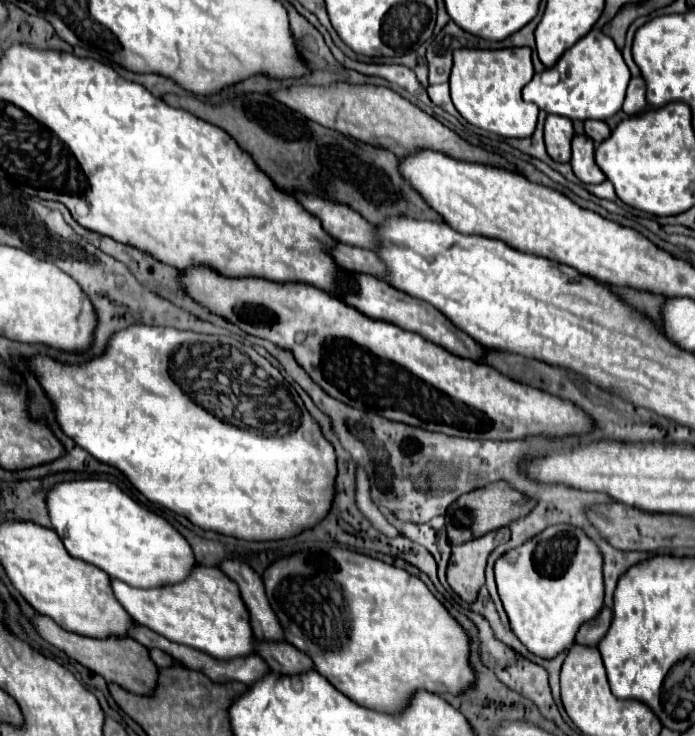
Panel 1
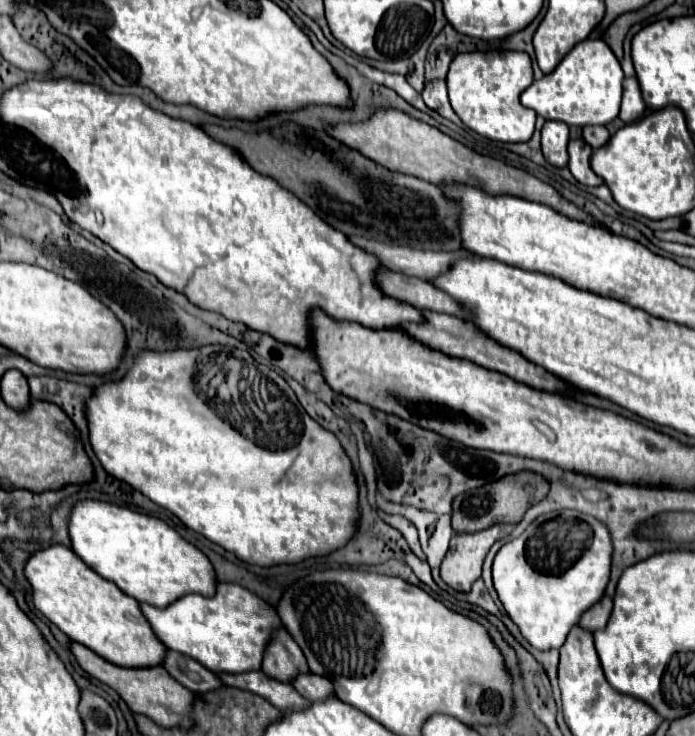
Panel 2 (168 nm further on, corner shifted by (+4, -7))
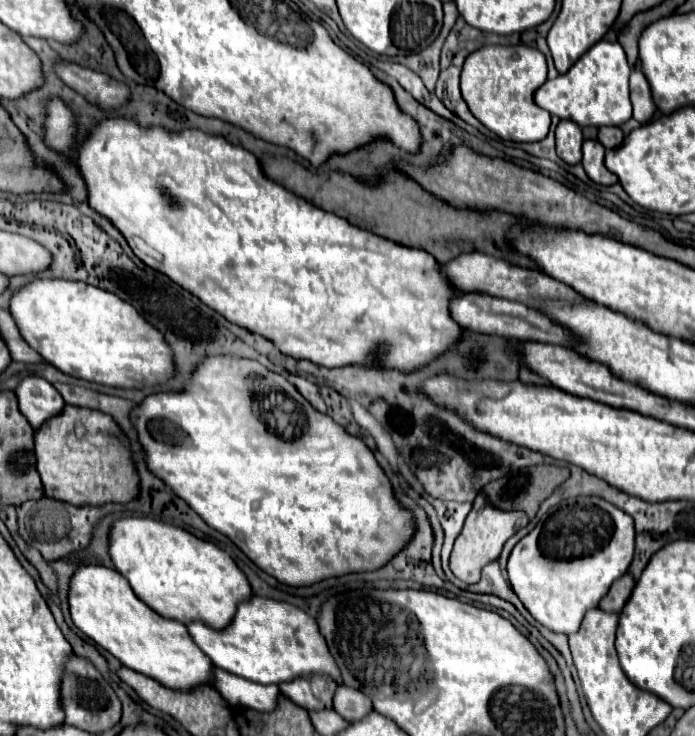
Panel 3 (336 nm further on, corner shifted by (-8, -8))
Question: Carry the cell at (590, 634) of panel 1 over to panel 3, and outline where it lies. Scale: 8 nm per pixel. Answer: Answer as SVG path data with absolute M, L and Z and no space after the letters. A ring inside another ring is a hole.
M630 574L618 578L608 590L608 594L600 600L598 608L604 612L620 612L632 594L632 588L634 588L634 580Z

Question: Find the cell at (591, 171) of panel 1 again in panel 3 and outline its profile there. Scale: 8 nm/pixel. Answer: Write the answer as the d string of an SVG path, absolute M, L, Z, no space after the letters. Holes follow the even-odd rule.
M586 140L582 144L582 154L582 166L590 180L604 186L618 182L618 178L604 166L604 146L598 140Z

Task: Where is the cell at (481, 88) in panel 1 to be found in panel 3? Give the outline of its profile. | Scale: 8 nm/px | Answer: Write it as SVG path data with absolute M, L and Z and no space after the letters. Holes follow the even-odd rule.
M484 46L472 52L462 68L460 88L470 112L494 134L512 142L544 140L550 114L536 106L534 92L546 82L546 58L528 46Z

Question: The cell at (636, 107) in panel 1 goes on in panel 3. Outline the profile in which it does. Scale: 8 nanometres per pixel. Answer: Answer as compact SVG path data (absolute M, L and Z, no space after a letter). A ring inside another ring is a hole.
M634 70L630 76L630 100L634 106L634 118L640 124L646 124L654 116L656 106L654 106L652 94L650 94L650 84L648 84L646 76L638 70Z

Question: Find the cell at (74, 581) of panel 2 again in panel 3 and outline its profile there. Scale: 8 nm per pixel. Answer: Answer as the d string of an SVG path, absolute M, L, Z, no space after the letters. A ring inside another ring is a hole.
M80 564L68 584L68 606L76 628L116 656L126 668L144 672L176 690L192 690L196 684L210 680L212 662L200 652L200 648L196 648L186 626L148 608L132 592L128 580L116 570L96 564Z

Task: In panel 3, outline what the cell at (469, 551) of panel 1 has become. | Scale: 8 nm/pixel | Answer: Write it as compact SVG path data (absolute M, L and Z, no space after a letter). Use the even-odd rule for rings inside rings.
M478 494L478 498L472 504L472 510L464 522L464 528L460 536L454 542L454 550L450 554L450 570L456 578L460 578L466 584L476 584L480 582L480 572L486 564L494 562L500 552L504 542L518 530L518 526L528 520L524 512L500 512L488 504L484 496Z

